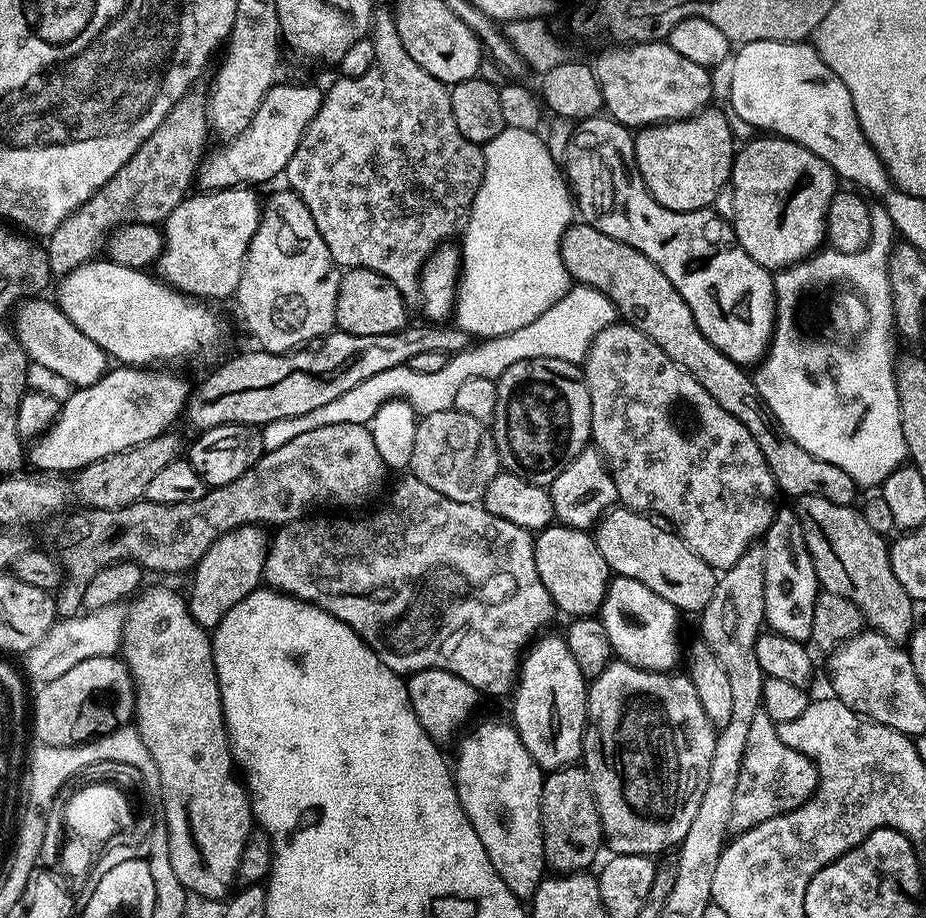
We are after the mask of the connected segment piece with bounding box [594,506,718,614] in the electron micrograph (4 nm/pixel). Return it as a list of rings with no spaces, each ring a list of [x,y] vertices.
[[[623,506],[613,507],[604,513],[595,525],[594,535],[602,558],[617,576],[634,578],[642,586],[650,586],[654,594],[666,598],[681,613],[699,614],[714,598],[717,569],[712,568],[671,527],[657,522],[651,515]]]

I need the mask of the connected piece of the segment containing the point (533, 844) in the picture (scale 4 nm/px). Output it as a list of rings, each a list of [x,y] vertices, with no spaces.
[[[484,720],[477,728],[471,728],[467,729],[468,737],[460,744],[456,764],[454,760],[454,779],[460,804],[470,818],[478,838],[482,840],[482,846],[486,846],[486,854],[494,870],[504,879],[508,889],[517,894],[523,893],[523,888],[535,889],[546,876],[544,835],[540,821],[545,773],[534,762],[534,758],[530,758],[530,750],[522,746],[522,738],[511,723]]]

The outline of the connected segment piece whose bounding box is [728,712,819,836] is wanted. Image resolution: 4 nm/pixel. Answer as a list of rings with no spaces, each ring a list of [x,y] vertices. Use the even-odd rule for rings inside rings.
[[[768,713],[754,716],[747,738],[746,752],[734,790],[734,805],[728,831],[737,836],[770,818],[800,808],[816,793],[819,776],[815,761],[778,738],[776,722]]]

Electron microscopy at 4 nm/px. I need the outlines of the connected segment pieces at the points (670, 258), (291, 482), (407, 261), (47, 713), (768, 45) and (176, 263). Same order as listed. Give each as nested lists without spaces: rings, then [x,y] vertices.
[[[597,114],[587,120],[581,121],[580,128],[582,128],[582,130],[577,132],[576,139],[558,138],[555,140],[555,142],[552,142],[552,153],[553,153],[553,160],[551,161],[552,172],[555,175],[556,179],[560,180],[561,188],[564,188],[565,199],[568,202],[568,206],[570,207],[570,210],[573,213],[579,213],[578,214],[579,219],[580,219],[580,216],[582,218],[582,222],[580,222],[580,223],[579,223],[579,221],[573,222],[573,223],[569,224],[567,228],[565,228],[564,233],[560,238],[560,246],[602,246],[602,236],[603,236],[603,234],[606,234],[607,237],[616,239],[618,242],[625,243],[627,246],[633,247],[634,250],[638,250],[638,253],[644,254],[646,256],[646,258],[648,258],[650,260],[650,262],[654,262],[654,264],[656,266],[658,266],[658,269],[662,270],[662,273],[664,273],[666,278],[668,278],[670,280],[670,282],[674,286],[674,289],[677,290],[678,294],[681,295],[681,298],[683,298],[685,300],[687,306],[689,306],[690,312],[692,313],[693,318],[694,318],[694,322],[697,324],[698,330],[701,332],[701,334],[704,335],[705,339],[707,339],[712,345],[717,347],[718,350],[720,350],[722,352],[722,354],[729,356],[730,359],[732,359],[734,361],[734,363],[739,364],[741,366],[755,365],[757,363],[757,361],[759,361],[761,359],[761,357],[763,357],[765,355],[766,349],[769,347],[771,334],[773,332],[773,321],[774,321],[774,317],[776,315],[777,301],[775,299],[770,298],[770,272],[769,272],[769,269],[760,267],[760,264],[758,262],[754,262],[750,258],[750,254],[746,254],[746,250],[742,250],[742,246],[736,241],[736,233],[733,232],[731,223],[729,223],[729,221],[727,219],[725,219],[725,217],[723,220],[722,217],[715,216],[715,214],[712,213],[713,209],[711,207],[699,208],[698,210],[694,210],[693,212],[675,212],[674,210],[666,210],[662,206],[658,206],[658,202],[654,202],[654,198],[652,197],[652,195],[650,195],[650,193],[648,193],[648,191],[645,190],[644,183],[641,182],[640,177],[635,175],[633,172],[633,169],[631,167],[629,167],[629,164],[630,164],[629,156],[630,156],[630,153],[632,150],[632,140],[630,139],[629,129],[625,128],[624,125],[617,124],[615,120],[609,118],[607,115]]]
[[[344,422],[320,426],[298,434],[298,438],[290,438],[290,442],[286,442],[286,446],[278,446],[278,450],[265,451],[258,463],[242,474],[242,478],[234,478],[234,482],[226,486],[209,487],[204,496],[194,502],[159,504],[143,499],[125,508],[77,507],[77,512],[69,511],[63,517],[65,520],[56,532],[54,552],[66,573],[66,588],[68,584],[69,590],[76,594],[84,593],[90,581],[111,564],[131,562],[149,573],[184,572],[187,568],[189,571],[195,569],[210,545],[235,528],[247,524],[283,526],[305,519],[310,513],[323,509],[320,508],[322,506],[358,506],[379,490],[386,474],[388,467],[367,425]]]
[[[384,6],[377,7],[372,14],[372,26],[370,39],[374,46],[374,62],[366,74],[355,78],[337,79],[337,84],[332,89],[324,92],[324,101],[318,110],[316,117],[310,122],[310,126],[302,134],[298,142],[298,150],[294,150],[294,158],[290,158],[284,174],[292,184],[296,184],[298,191],[304,195],[303,203],[310,213],[310,220],[318,226],[326,246],[330,250],[332,259],[341,269],[365,268],[382,274],[402,294],[405,305],[419,305],[420,301],[420,271],[423,264],[436,248],[445,242],[451,241],[451,236],[457,235],[458,229],[465,223],[466,217],[472,211],[472,203],[476,197],[476,191],[480,188],[480,179],[484,177],[484,154],[481,145],[462,138],[462,134],[454,126],[452,114],[452,97],[449,89],[434,74],[426,74],[410,54],[406,54],[406,46],[402,46],[402,38],[398,38],[396,17]]]
[[[93,654],[87,656],[82,662],[72,664],[66,670],[66,674],[58,674],[48,678],[48,681],[36,692],[36,698],[30,704],[30,726],[36,731],[36,736],[41,745],[50,748],[69,748],[71,744],[78,744],[89,739],[88,728],[88,707],[96,708],[100,704],[100,692],[113,692],[112,700],[120,704],[121,721],[128,722],[136,715],[136,685],[128,665],[124,663],[119,655]]]
[[[759,40],[739,45],[735,52],[731,57],[732,69],[728,72],[728,104],[732,107],[733,117],[736,115],[742,123],[752,128],[761,128],[761,133],[775,134],[781,140],[789,140],[814,153],[832,168],[841,181],[860,184],[865,180],[876,188],[883,186],[885,173],[880,169],[875,151],[861,133],[848,93],[820,60],[815,47],[804,42],[783,44],[773,40]]]
[[[241,186],[185,198],[162,225],[164,249],[154,265],[159,279],[185,296],[205,302],[235,297],[248,247],[262,215],[262,203],[256,192],[255,187]]]

